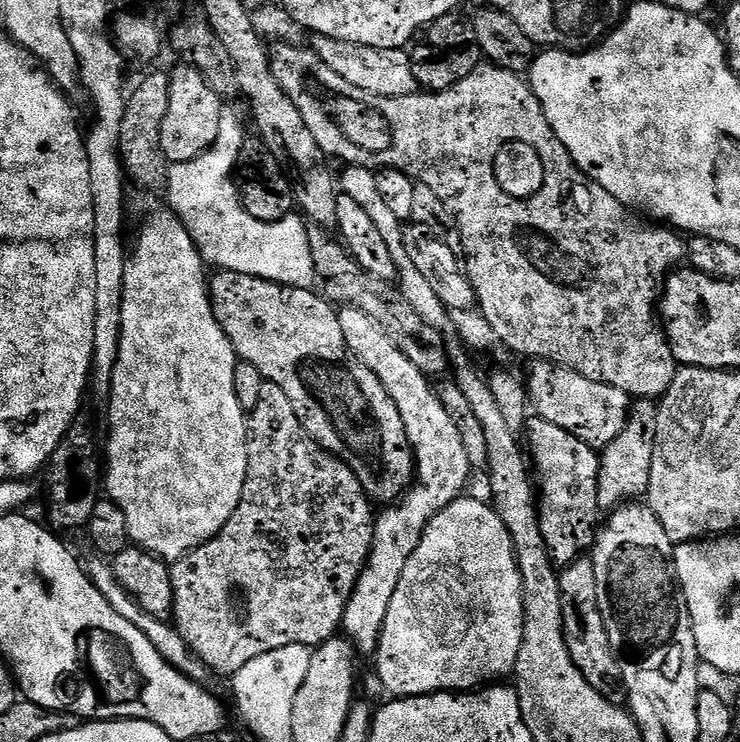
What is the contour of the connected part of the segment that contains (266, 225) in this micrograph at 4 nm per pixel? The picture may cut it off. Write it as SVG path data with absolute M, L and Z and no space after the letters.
M221 111L214 146L190 162L169 167L167 207L186 226L205 265L212 267L213 264L216 270L273 280L289 288L312 288L317 279L310 258L309 225L304 222L262 222L254 219L242 206L234 173L245 139L243 122L232 112Z

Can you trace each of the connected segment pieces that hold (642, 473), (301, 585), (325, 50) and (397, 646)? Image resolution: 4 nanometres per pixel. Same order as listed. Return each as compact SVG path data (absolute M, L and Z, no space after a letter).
M640 398L635 401L628 409L628 421L626 426L622 430L622 434L618 434L618 438L614 438L614 442L610 442L600 452L600 465L598 466L598 506L601 513L611 514L616 511L617 508L623 506L623 504L630 504L639 501L641 498L647 497L648 487L650 486L650 466L654 462L654 442L658 438L658 404L655 399L652 398Z
M264 383L262 395L258 398L258 406L247 413L248 422L248 473L242 490L242 498L238 510L230 518L230 522L214 539L198 545L182 558L171 561L172 573L172 620L176 633L190 646L190 650L208 667L209 673L225 678L235 676L246 662L254 662L254 658L262 658L262 654L270 654L270 650L282 650L286 646L306 646L317 649L321 644L333 639L341 631L344 622L344 611L350 602L350 594L356 585L360 571L368 562L372 549L372 525L374 523L373 505L368 495L362 490L358 478L339 460L331 456L324 448L319 448L308 437L298 414L294 414L294 406L290 406L290 398L282 390L282 386Z
M313 35L311 40L312 53L319 60L326 62L326 66L330 66L330 70L334 70L334 74L340 75L345 82L358 86L358 90L366 90L366 94L398 98L413 95L417 91L418 85L412 69L414 60L409 53L407 56L404 48L375 48L317 35Z
M455 500L446 510L442 510L424 527L422 538L410 554L410 562L406 562L406 570L402 570L402 578L398 582L398 590L394 590L394 598L390 598L390 610L386 614L384 628L380 632L380 639L374 649L376 655L376 676L380 684L392 698L405 696L432 696L436 692L471 692L481 686L500 682L503 676L511 677L516 670L518 650L522 646L524 633L524 595L522 594L522 578L516 565L516 555L512 549L512 539L502 522L498 518L491 503L480 500Z

